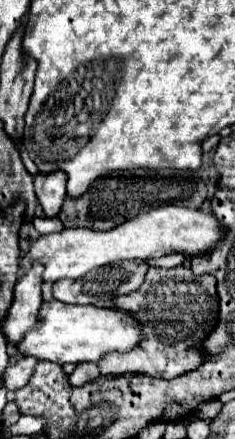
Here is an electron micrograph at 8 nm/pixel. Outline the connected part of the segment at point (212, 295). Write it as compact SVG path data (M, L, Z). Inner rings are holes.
M150 267L144 285L140 291L134 291L124 297L116 297L116 307L122 311L132 311L140 323L144 323L146 339L126 355L106 355L98 363L80 363L68 375L68 381L74 387L90 383L106 375L124 375L124 373L142 373L156 379L174 379L202 363L200 355L192 349L198 345L218 323L218 295L216 279L212 275L192 275L186 267L160 269Z

